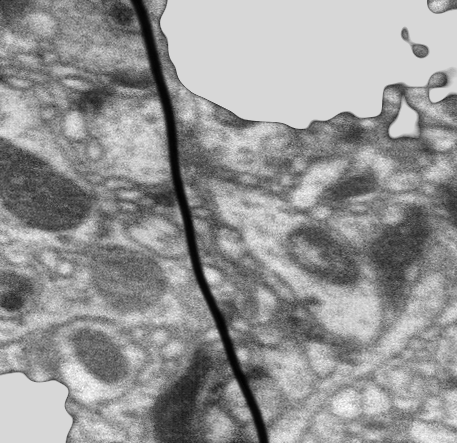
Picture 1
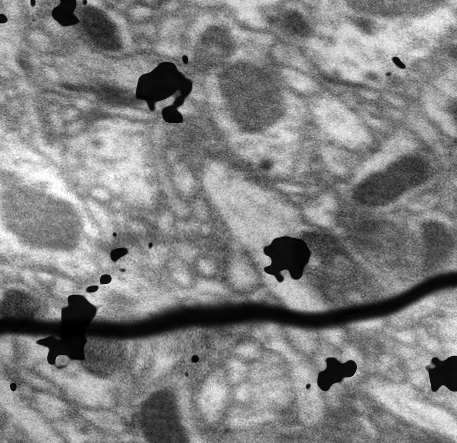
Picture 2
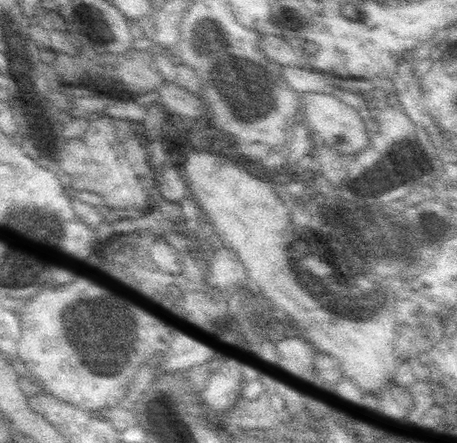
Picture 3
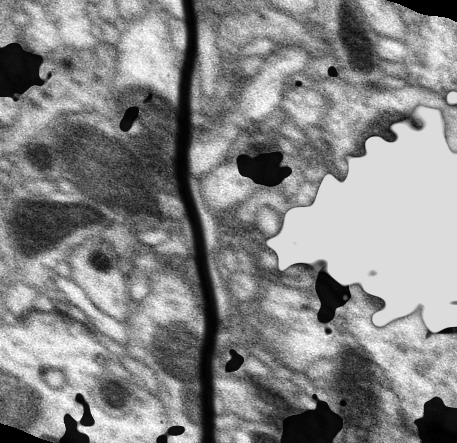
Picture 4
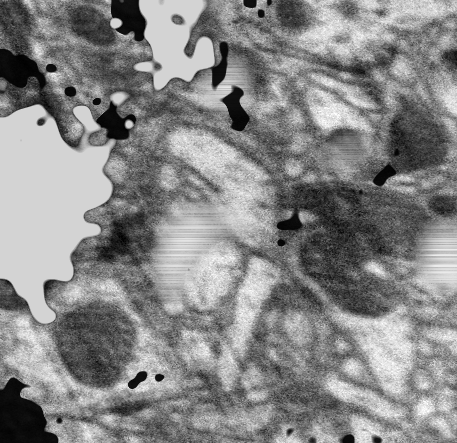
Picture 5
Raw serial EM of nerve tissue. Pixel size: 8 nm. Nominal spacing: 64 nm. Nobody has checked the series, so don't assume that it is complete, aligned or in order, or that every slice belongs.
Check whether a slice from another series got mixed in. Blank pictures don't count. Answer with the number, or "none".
none

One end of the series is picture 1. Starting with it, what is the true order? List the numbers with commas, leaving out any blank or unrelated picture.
1, 2, 3, 4, 5

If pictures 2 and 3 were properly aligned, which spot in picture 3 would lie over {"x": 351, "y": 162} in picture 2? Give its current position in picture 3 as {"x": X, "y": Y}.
{"x": 345, "y": 157}

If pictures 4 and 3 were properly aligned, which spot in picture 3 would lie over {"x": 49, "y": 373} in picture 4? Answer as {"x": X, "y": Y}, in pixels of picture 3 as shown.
{"x": 353, "y": 15}

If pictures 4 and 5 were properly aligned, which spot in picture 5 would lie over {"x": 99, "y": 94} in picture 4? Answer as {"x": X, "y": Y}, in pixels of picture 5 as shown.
{"x": 410, "y": 288}

